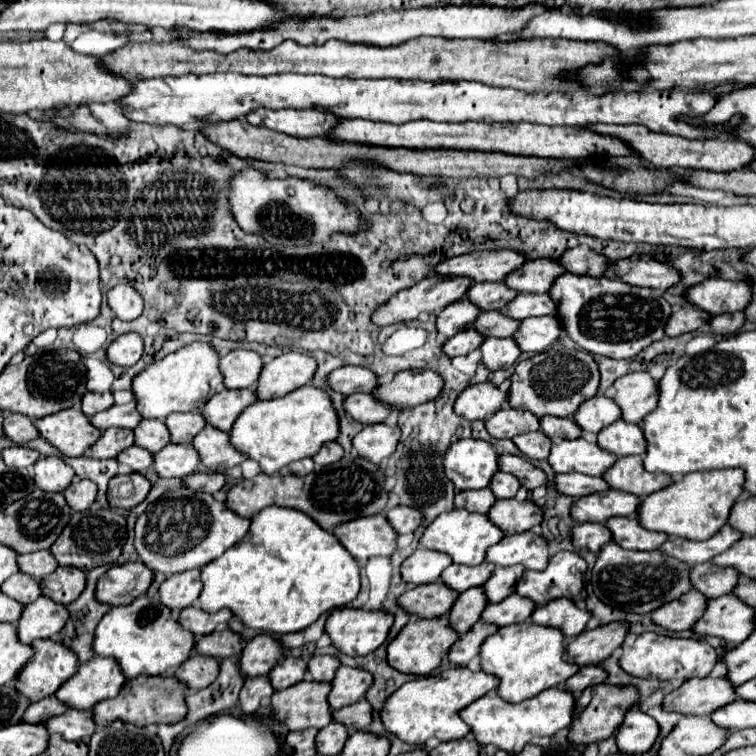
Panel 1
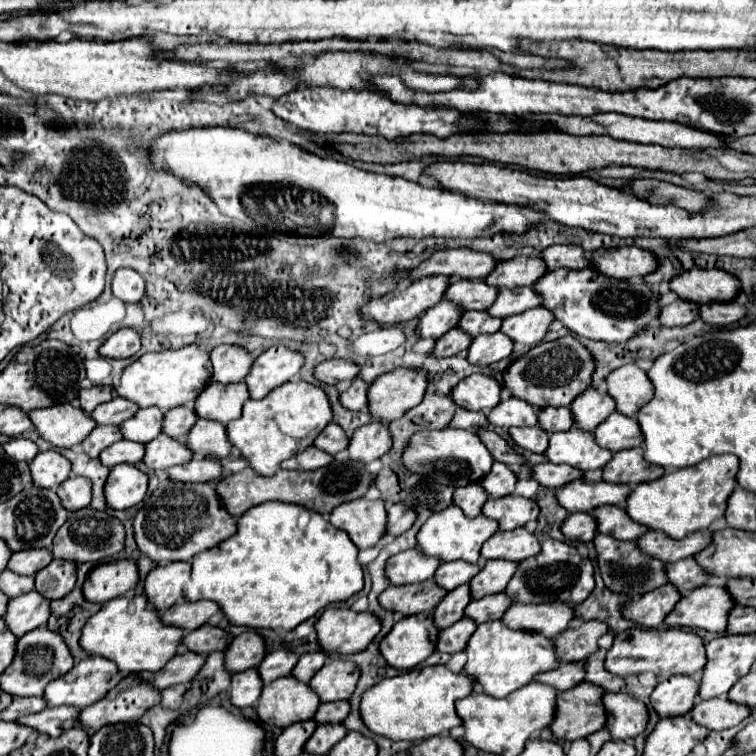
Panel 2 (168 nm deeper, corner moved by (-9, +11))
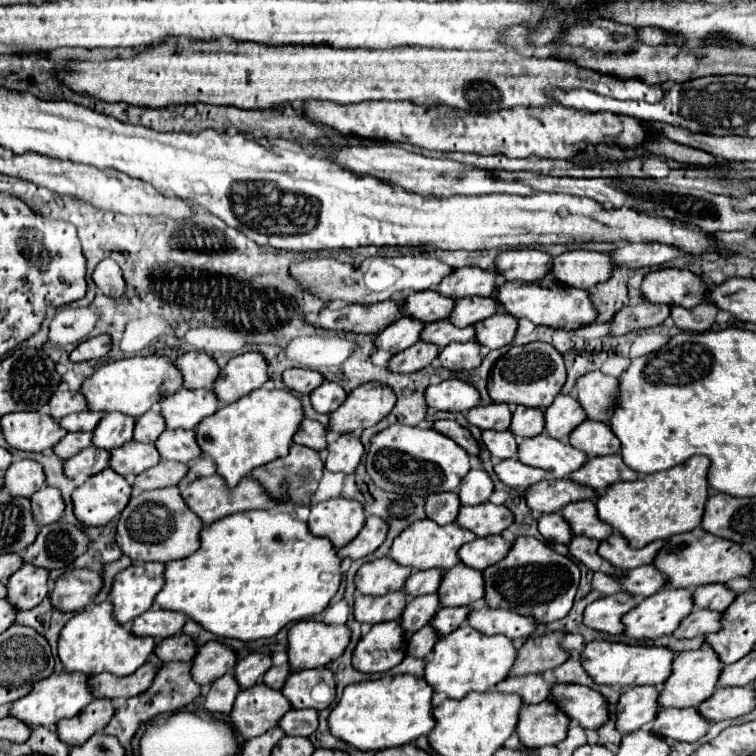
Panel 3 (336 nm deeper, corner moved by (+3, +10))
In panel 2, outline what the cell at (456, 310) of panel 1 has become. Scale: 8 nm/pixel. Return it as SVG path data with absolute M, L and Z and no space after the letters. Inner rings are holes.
M442 299L438 305L428 309L420 317L418 335L420 337L442 337L448 329L456 327L456 321L460 321L462 315L464 311L458 305L452 305L452 301Z

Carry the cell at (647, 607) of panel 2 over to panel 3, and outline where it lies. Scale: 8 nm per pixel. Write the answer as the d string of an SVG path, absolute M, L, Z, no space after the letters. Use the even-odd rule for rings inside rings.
M616 592L612 596L604 596L596 602L592 602L590 606L586 606L584 610L584 626L616 636L624 632L624 624L622 624L622 616L632 610L636 606L634 598L630 594L624 592Z

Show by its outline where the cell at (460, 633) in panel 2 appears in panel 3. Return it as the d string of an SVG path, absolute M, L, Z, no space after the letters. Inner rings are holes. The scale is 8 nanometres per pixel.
M424 626L422 630L418 630L412 636L408 636L406 654L414 656L414 658L426 658L432 652L436 640L438 640L438 634L434 632L434 628L432 626Z

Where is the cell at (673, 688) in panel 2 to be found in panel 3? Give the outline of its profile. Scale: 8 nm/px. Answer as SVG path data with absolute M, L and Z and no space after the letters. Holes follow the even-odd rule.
M636 686L622 692L616 704L616 730L620 734L630 734L654 722L658 694L660 692L654 686Z

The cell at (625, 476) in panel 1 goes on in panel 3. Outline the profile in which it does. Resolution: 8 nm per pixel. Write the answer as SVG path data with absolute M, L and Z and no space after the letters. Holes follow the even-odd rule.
M620 454L590 458L580 470L574 470L570 474L570 480L576 480L578 484L594 488L594 490L598 490L598 488L604 490L614 482L636 480L636 478L638 478L638 474L624 464Z

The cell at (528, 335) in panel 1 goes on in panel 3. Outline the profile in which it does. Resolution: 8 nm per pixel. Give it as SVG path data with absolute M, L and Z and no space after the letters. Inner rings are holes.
M498 312L498 314L474 324L474 328L476 328L474 340L490 350L502 348L512 342L512 338L516 334L516 326L518 326L518 320L514 316Z

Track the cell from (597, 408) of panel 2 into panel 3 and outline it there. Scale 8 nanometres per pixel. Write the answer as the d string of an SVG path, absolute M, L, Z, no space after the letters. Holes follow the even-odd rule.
M556 396L554 402L544 410L544 432L550 438L566 440L572 428L584 422L584 410L572 396Z

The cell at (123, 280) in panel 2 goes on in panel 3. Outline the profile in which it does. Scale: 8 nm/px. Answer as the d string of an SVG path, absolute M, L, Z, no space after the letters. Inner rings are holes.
M108 258L108 260L102 260L94 274L92 274L92 280L94 284L106 294L106 296L112 296L112 298L120 298L124 294L124 278L122 278L122 270L120 266Z

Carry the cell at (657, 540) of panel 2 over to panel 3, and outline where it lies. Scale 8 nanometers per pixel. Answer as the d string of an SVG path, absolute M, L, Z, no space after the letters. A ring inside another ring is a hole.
M614 532L610 538L600 542L600 556L618 570L632 570L644 564L652 564L656 550L660 550L662 544L664 544L662 540L656 540L644 548L630 548L624 536Z

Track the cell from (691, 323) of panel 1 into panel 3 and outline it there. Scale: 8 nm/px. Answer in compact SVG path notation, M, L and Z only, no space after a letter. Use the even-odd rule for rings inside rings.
M642 302L636 306L622 306L612 322L610 322L610 332L612 336L622 336L628 332L638 332L644 328L654 328L660 326L670 314L670 306L666 304L650 304Z

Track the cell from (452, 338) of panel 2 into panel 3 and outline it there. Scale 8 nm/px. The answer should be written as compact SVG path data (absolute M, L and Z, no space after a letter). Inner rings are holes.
M416 342L408 350L402 350L400 354L394 354L388 360L388 370L394 370L398 374L410 374L416 370L422 370L430 366L430 362L438 356L440 348L432 346L428 342Z

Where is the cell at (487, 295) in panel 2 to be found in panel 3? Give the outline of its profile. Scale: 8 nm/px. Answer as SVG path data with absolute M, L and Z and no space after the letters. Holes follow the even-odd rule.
M424 290L420 294L408 294L404 298L400 306L400 316L410 316L428 324L428 322L448 318L452 306L454 306L452 298L444 298L436 290Z

